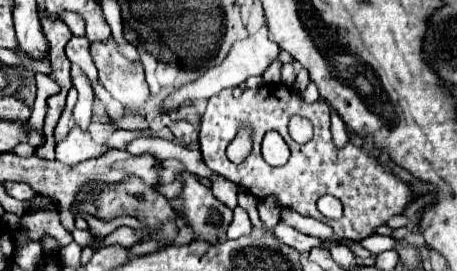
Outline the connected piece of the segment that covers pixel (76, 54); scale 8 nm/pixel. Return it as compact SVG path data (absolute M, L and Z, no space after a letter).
M71 37L71 41L65 45L65 55L69 57L71 63L77 63L81 67L81 71L91 79L93 85L99 85L99 77L97 77L97 67L93 65L93 59L90 55L91 42L87 41L87 37Z

